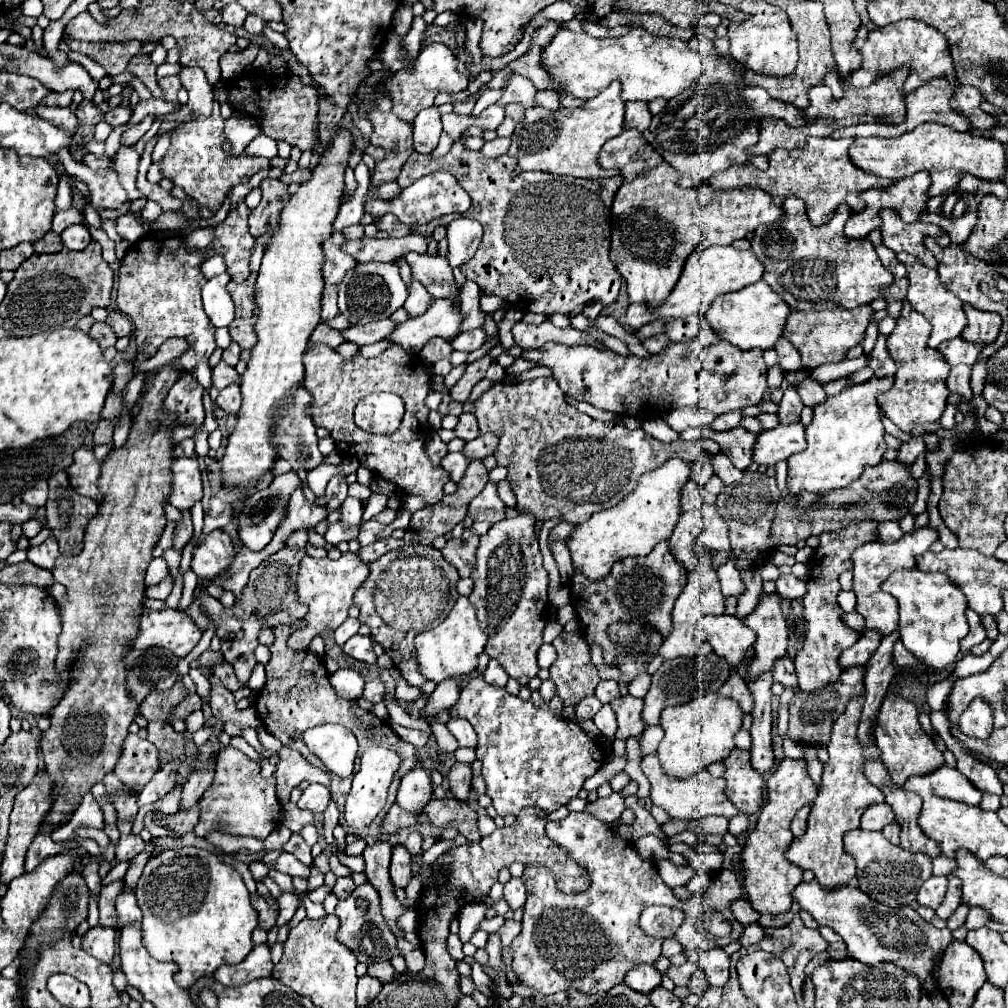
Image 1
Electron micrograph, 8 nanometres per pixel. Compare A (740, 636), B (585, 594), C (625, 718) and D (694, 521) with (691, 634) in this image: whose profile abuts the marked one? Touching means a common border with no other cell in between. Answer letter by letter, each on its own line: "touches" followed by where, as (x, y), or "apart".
A: touches (714, 614)
B: touches (674, 604)
C: apart
D: touches (696, 565)

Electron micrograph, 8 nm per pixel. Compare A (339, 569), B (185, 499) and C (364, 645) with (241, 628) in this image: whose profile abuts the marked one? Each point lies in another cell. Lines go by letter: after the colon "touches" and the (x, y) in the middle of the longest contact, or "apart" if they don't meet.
A: touches (296, 587)
B: apart
C: apart

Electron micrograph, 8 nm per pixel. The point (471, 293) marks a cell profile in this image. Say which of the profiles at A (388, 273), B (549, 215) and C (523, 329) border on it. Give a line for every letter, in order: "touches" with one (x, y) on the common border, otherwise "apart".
A: apart
B: touches (476, 283)
C: apart

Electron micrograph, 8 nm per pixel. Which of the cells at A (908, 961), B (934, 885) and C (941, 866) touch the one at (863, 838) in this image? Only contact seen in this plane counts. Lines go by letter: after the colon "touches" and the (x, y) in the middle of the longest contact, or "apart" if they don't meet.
A: touches (876, 899)
B: touches (920, 886)
C: touches (931, 866)

